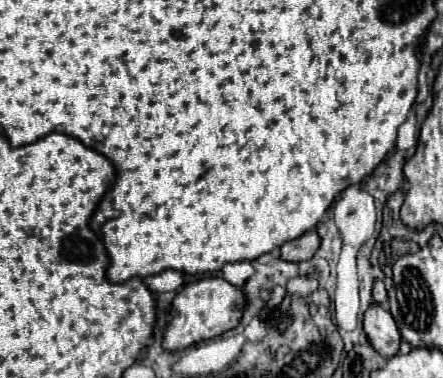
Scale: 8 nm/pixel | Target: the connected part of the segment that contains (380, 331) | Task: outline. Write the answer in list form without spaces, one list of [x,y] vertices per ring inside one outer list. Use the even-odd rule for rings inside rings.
[[[371,305],[367,311],[365,311],[365,317],[363,317],[363,329],[367,333],[367,339],[369,343],[373,345],[373,349],[385,357],[385,359],[391,359],[393,355],[399,353],[399,341],[401,341],[401,335],[399,335],[399,329],[391,317],[391,313],[383,307],[383,305]]]

